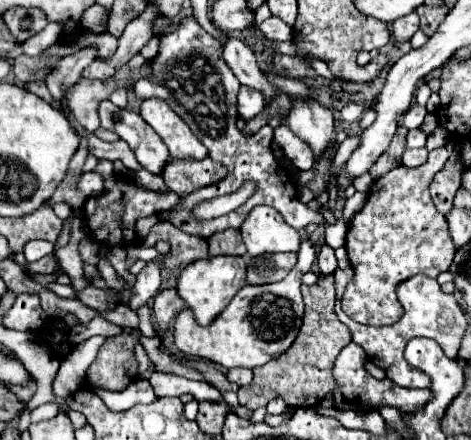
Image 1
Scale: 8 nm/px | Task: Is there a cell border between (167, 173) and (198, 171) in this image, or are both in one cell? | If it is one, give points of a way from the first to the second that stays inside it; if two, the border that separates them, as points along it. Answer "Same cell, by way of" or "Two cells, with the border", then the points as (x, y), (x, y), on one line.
Same cell, by way of (182, 169)

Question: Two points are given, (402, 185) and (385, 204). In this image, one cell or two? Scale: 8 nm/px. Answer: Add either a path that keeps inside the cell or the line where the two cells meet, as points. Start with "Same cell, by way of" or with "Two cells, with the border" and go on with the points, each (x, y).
Same cell, by way of (387, 196)

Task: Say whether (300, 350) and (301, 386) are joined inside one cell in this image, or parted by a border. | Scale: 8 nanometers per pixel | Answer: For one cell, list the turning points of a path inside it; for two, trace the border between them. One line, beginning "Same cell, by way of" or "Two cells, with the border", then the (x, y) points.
Same cell, by way of (299, 368)

